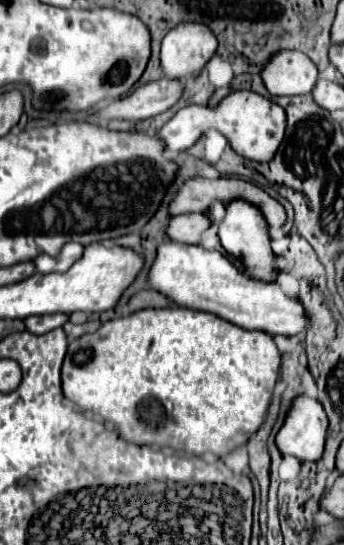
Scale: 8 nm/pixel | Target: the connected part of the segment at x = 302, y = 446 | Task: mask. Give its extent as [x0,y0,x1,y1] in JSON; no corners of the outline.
[276,395,328,461]

